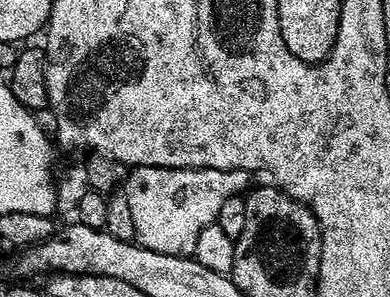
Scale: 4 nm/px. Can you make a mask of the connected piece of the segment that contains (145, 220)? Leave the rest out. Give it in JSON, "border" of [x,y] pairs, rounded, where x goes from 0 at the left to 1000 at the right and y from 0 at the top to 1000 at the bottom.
{"border":[[[341,566],[323,596],[323,660],[333,710],[344,710],[349,811],[382,832],[500,832],[508,791],[562,747],[579,670],[638,646],[636,609],[641,589],[631,576]]]}

